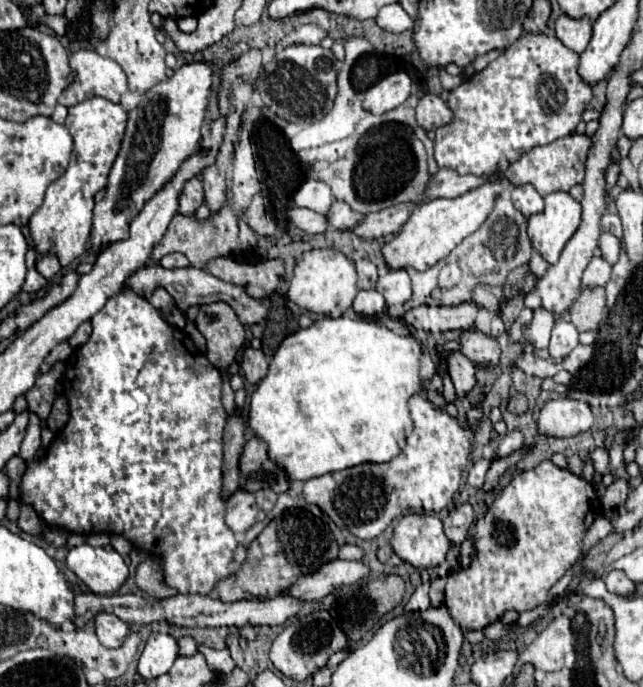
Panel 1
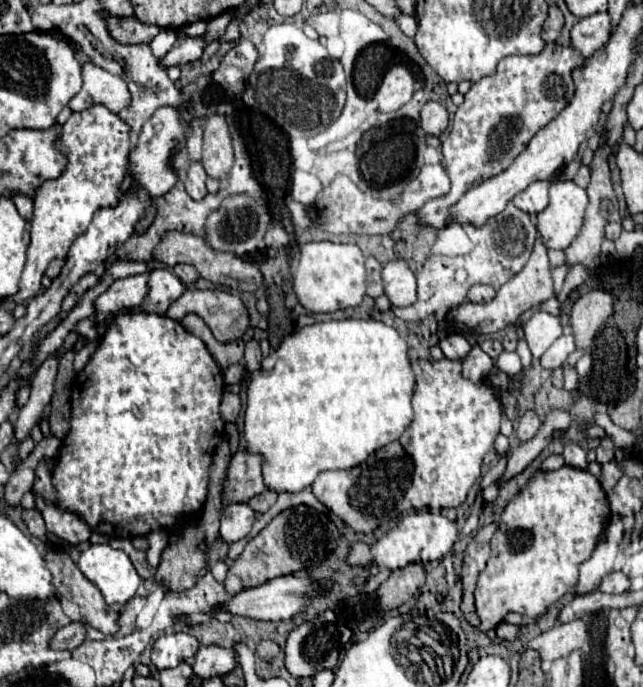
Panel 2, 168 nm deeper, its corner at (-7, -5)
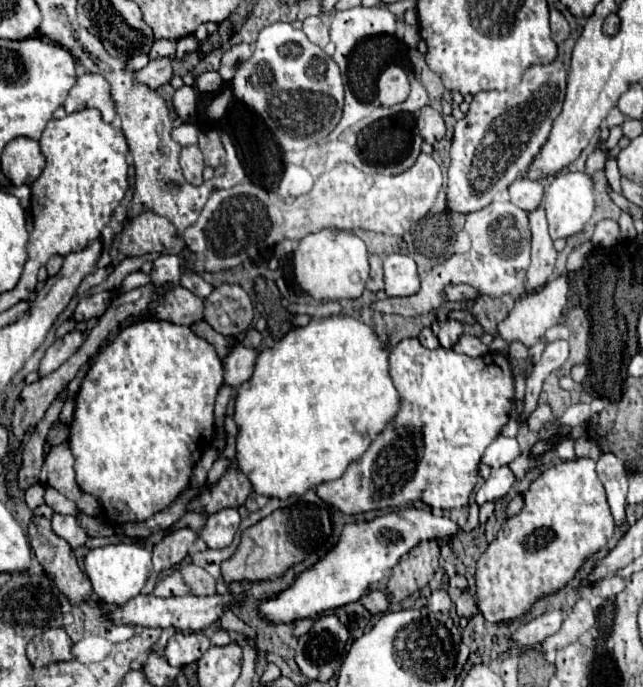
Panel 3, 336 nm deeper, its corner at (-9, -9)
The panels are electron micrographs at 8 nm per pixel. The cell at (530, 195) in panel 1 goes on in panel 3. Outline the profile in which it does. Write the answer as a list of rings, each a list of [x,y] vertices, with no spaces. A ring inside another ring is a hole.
[[[519,177],[517,181],[513,181],[509,185],[509,197],[511,197],[513,205],[531,213],[541,205],[541,201],[545,197],[545,187],[537,181],[529,181],[529,179]]]

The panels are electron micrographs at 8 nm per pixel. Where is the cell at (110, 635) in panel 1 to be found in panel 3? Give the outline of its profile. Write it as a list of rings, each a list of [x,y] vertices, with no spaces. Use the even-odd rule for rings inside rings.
[[[33,517],[31,523],[29,523],[29,543],[31,543],[31,549],[37,557],[37,561],[41,563],[43,571],[53,579],[53,583],[57,585],[57,589],[71,601],[71,605],[81,605],[85,601],[91,601],[93,599],[93,587],[91,587],[91,581],[89,577],[79,569],[77,565],[77,559],[73,555],[73,549],[69,547],[69,543],[65,543],[65,539],[57,537],[51,529],[51,521],[45,519],[45,517]]]

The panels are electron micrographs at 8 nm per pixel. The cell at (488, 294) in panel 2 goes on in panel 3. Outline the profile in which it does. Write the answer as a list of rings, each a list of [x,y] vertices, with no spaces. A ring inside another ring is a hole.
[[[455,285],[455,287],[447,287],[445,291],[449,295],[449,301],[463,301],[463,299],[469,299],[469,301],[475,301],[479,297],[479,291],[469,287],[469,285]]]

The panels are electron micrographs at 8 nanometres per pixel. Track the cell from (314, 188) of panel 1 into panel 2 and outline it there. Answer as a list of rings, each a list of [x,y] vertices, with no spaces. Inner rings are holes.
[[[295,171],[291,179],[291,197],[309,207],[315,203],[315,197],[319,195],[321,187],[323,185],[315,175],[307,171]]]

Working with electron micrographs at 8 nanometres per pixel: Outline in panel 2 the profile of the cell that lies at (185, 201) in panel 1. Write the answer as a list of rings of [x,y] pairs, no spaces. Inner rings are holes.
[[[191,161],[189,169],[187,169],[187,179],[185,179],[185,189],[193,199],[203,199],[207,195],[207,187],[205,187],[205,179],[207,173],[203,169],[203,165],[199,161]]]

